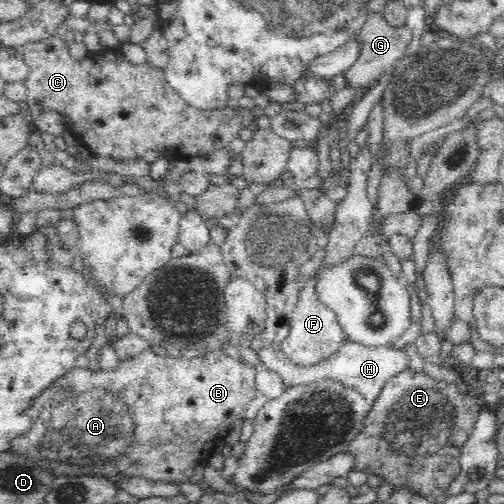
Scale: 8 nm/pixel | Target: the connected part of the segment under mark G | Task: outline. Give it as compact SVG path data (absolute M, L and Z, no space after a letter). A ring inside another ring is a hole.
M381 12L367 13L363 25L354 34L355 42L358 42L358 58L350 68L342 72L346 87L354 88L360 93L368 91L385 74L386 70L395 65L405 54L411 38L411 31L405 25L392 26Z

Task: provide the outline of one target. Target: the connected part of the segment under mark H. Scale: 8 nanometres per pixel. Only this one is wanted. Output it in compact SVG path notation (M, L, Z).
M347 340L338 347L336 352L326 355L326 358L309 365L293 363L280 348L271 345L257 345L258 355L265 366L276 372L286 386L295 384L310 384L321 380L331 380L342 386L353 388L359 392L370 408L386 383L399 372L408 370L412 364L412 356L404 347L395 348L394 346L384 345L382 347L368 348L362 344Z

